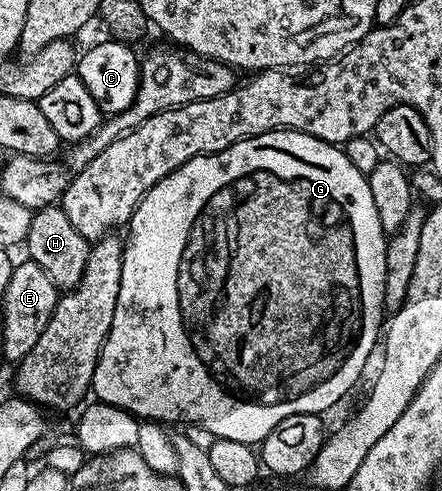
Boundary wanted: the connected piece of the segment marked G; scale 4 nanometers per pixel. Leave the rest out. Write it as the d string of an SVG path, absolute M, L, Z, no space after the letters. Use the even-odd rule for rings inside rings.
M271 130L235 142L217 154L200 154L158 180L146 192L126 223L127 230L118 304L92 377L91 393L95 401L127 410L140 420L201 426L214 432L216 439L259 444L286 416L323 415L339 398L347 396L356 381L361 381L366 360L382 334L380 314L384 310L388 243L366 175L350 164L339 145L297 130Z

